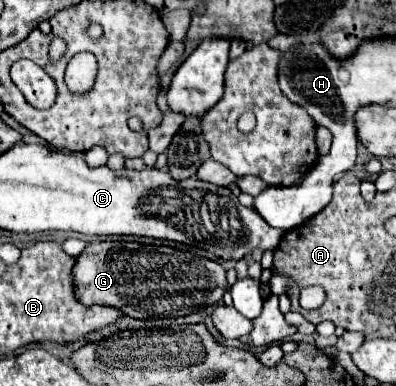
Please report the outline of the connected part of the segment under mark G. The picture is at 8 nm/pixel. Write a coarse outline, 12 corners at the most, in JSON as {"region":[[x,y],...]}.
{"region":[[89,243],[75,297],[135,319],[185,317],[229,291],[213,259]]}

